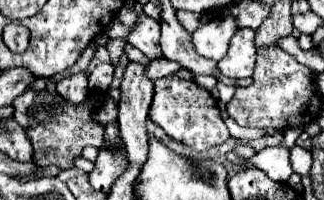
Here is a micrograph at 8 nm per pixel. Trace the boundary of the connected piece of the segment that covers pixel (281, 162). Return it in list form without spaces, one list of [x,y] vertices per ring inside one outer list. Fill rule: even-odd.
[[[286,129],[284,131],[284,141],[276,147],[268,147],[260,151],[256,157],[248,159],[248,167],[258,167],[262,169],[272,181],[286,183],[290,179],[292,165],[290,165],[290,149],[294,147],[294,141],[298,139],[302,129]]]

